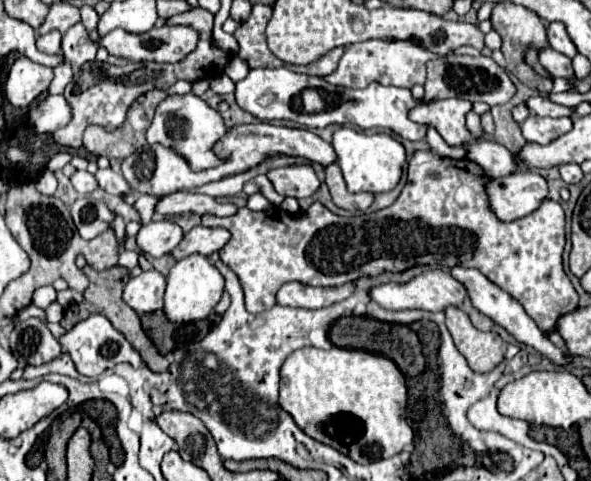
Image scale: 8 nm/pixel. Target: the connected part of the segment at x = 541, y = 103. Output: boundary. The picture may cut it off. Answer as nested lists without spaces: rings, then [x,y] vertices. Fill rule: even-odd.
[[[541,96],[529,98],[527,100],[527,106],[537,116],[553,116],[553,118],[557,118],[557,116],[569,116],[569,118],[573,118],[575,116],[575,108],[567,108],[567,106],[561,106],[561,104],[553,104],[551,100],[541,98]]]

